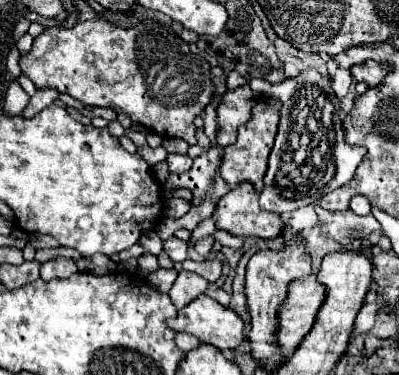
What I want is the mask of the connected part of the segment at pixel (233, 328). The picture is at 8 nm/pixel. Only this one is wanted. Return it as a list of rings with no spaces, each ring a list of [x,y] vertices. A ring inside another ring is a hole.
[[[198,295],[176,317],[166,321],[170,329],[184,331],[218,349],[234,349],[244,339],[244,321],[208,295]]]

